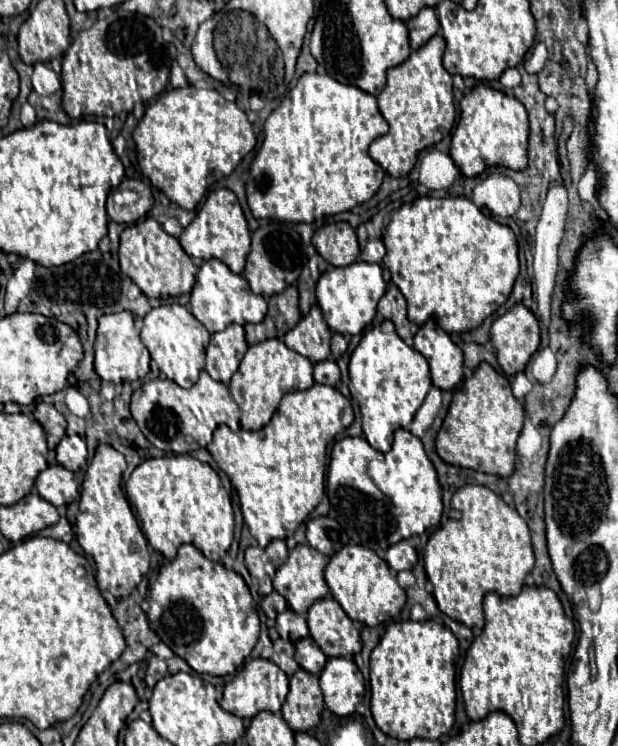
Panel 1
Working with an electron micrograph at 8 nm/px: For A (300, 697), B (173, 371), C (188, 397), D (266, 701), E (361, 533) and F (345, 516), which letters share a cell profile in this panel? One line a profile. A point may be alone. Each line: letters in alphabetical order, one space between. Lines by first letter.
A
B
C
D
E F

